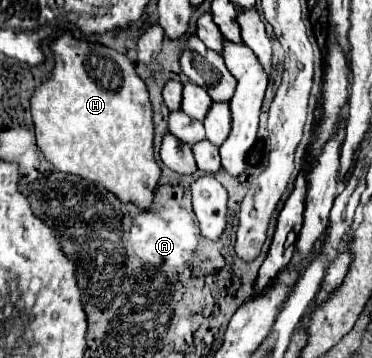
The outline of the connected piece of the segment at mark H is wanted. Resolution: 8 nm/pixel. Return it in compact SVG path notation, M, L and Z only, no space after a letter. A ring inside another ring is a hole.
M63 32L49 48L55 58L55 68L51 78L41 82L31 96L31 116L39 150L57 170L105 186L123 202L135 202L139 208L149 208L161 178L161 168L153 156L153 110L145 82L137 76L127 56L99 42L75 38L71 32Z

